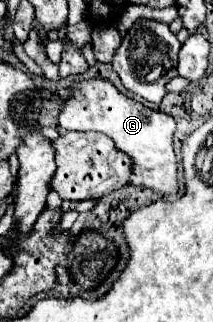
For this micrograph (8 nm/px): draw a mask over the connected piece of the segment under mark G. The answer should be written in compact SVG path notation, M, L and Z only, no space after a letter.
M106 79L74 81L70 93L72 97L64 103L64 109L60 113L62 131L100 131L108 135L120 151L134 159L130 183L144 185L164 195L174 195L178 191L178 163L172 145L176 121L170 115L162 111L152 111L142 103L122 95Z

